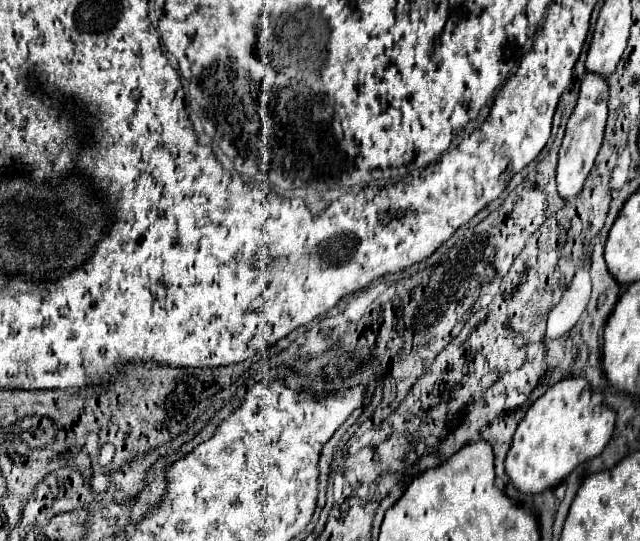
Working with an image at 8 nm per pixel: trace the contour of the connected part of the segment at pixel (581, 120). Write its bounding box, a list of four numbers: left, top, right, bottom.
[557,74,609,200]

